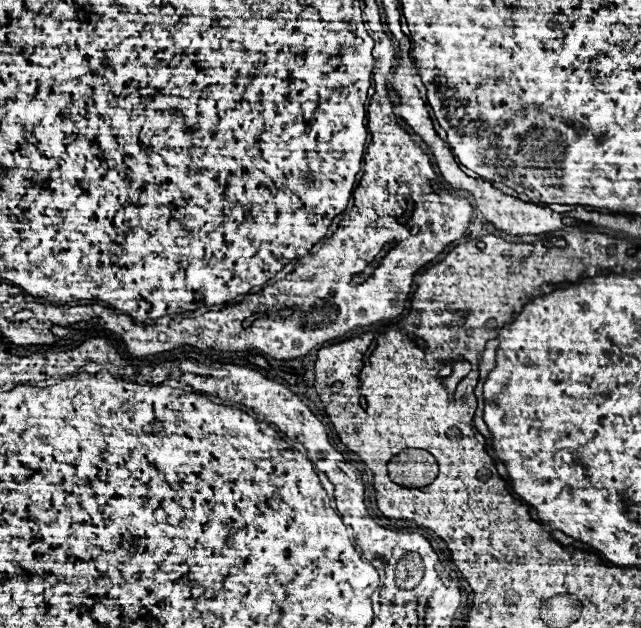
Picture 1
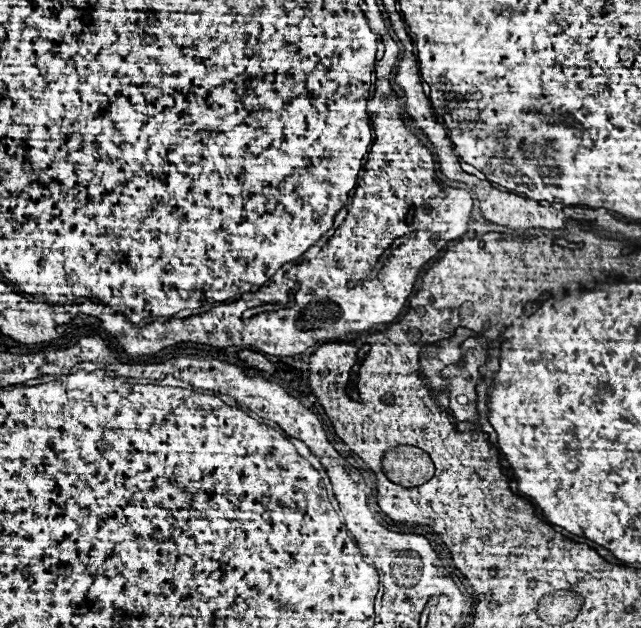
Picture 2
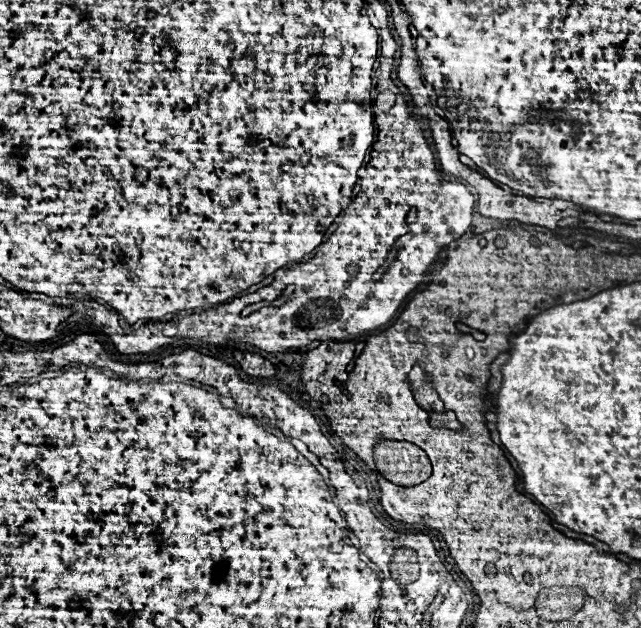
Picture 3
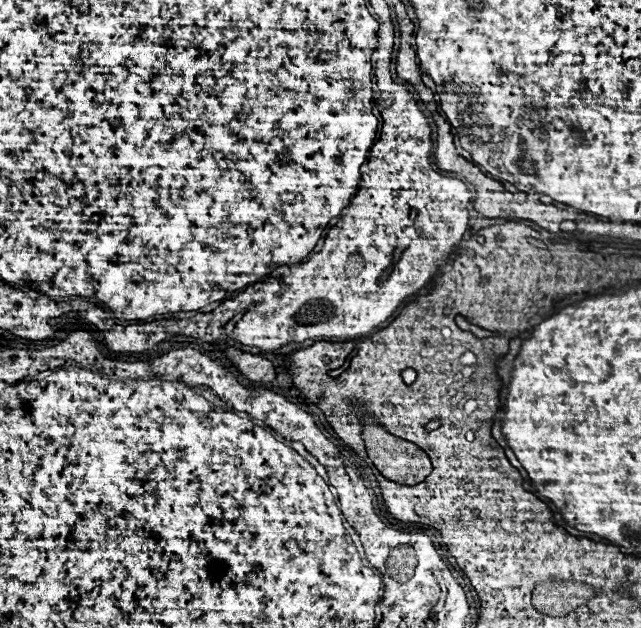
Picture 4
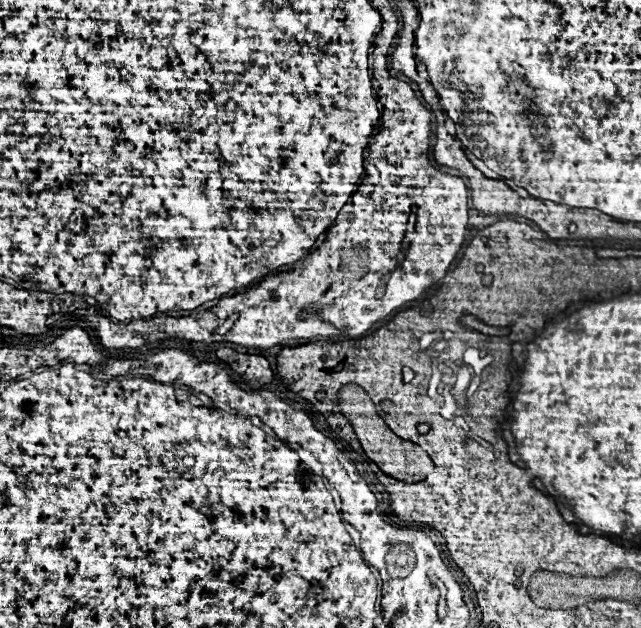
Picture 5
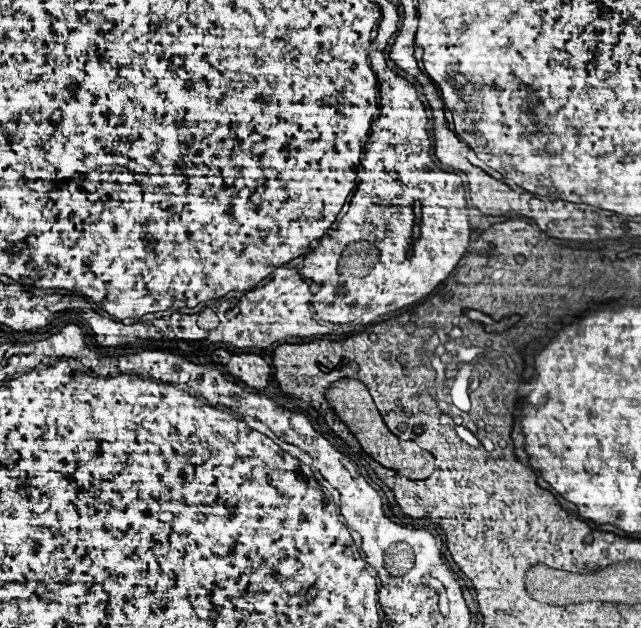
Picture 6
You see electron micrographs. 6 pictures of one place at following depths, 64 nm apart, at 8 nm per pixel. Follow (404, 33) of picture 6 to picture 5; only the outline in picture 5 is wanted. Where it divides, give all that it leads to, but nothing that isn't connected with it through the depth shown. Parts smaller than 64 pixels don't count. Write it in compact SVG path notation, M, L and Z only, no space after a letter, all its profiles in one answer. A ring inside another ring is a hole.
M400 40L398 46L392 52L392 66L394 66L394 70L398 70L404 76L408 76L410 80L414 80L418 86L423 82L426 86L430 86L424 78L418 76L418 70L416 70L416 48L414 48L414 44L402 44L402 40Z

